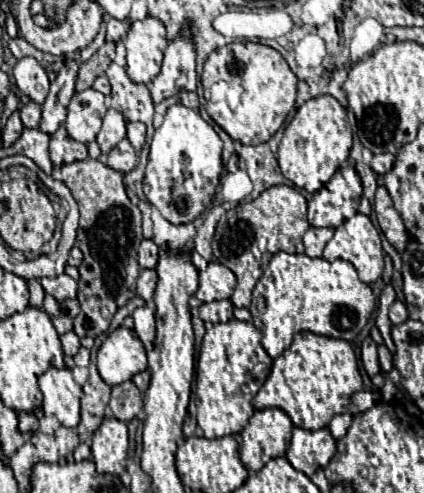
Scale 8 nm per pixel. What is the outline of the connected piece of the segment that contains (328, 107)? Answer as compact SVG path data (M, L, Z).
M319 96L307 100L287 124L276 156L283 176L297 188L307 192L321 190L331 180L339 164L347 160L353 144L353 132L347 125L348 113L333 96Z

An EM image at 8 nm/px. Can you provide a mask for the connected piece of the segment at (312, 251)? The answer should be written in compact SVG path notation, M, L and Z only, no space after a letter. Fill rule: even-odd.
M309 228L303 236L303 244L305 244L305 254L311 258L319 258L323 254L325 244L333 238L333 230L331 228Z

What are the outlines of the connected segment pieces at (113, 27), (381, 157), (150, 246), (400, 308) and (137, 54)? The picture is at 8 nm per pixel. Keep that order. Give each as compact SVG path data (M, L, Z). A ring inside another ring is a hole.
M109 18L109 22L107 22L107 40L121 40L123 36L125 36L125 32L127 32L127 24L125 22L121 22L121 20L117 20L117 18Z
M377 154L377 156L373 156L373 170L383 176L385 172L391 170L393 162L395 162L393 154Z
M143 240L139 246L139 266L141 268L155 268L159 258L159 248L153 240Z
M399 300L393 302L393 306L389 308L389 320L391 320L393 326L399 326L407 320L407 308L405 308L403 302L399 302Z
M147 16L145 20L135 20L125 36L127 48L127 74L135 84L151 84L159 74L163 48L167 46L165 28L159 20Z

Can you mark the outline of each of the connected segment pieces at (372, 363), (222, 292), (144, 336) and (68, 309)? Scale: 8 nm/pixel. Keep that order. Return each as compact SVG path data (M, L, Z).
M365 338L361 344L361 362L363 362L363 368L369 374L369 378L373 378L375 374L381 372L379 358L377 358L377 344L371 338Z
M209 262L209 266L199 274L199 288L195 292L195 298L201 302L225 300L233 294L235 284L235 274L227 266Z
M149 304L137 308L133 312L133 320L135 320L135 332L137 332L139 340L143 342L143 346L147 350L151 350L153 340L155 340L155 308Z
M45 294L43 308L49 314L49 318L51 318L57 334L63 336L65 332L69 332L73 328L73 318L79 314L79 300L77 298L57 300L51 294Z

